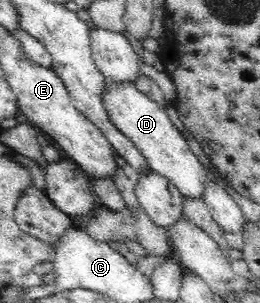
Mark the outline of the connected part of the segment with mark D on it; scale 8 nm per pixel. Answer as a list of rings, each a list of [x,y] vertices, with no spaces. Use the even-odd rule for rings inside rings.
[[[111,85],[107,93],[107,109],[111,120],[119,131],[123,132],[147,159],[152,171],[167,178],[187,201],[203,201],[206,187],[210,185],[207,169],[193,154],[187,139],[169,120],[167,113],[157,103],[139,92],[134,85],[116,87]]]

